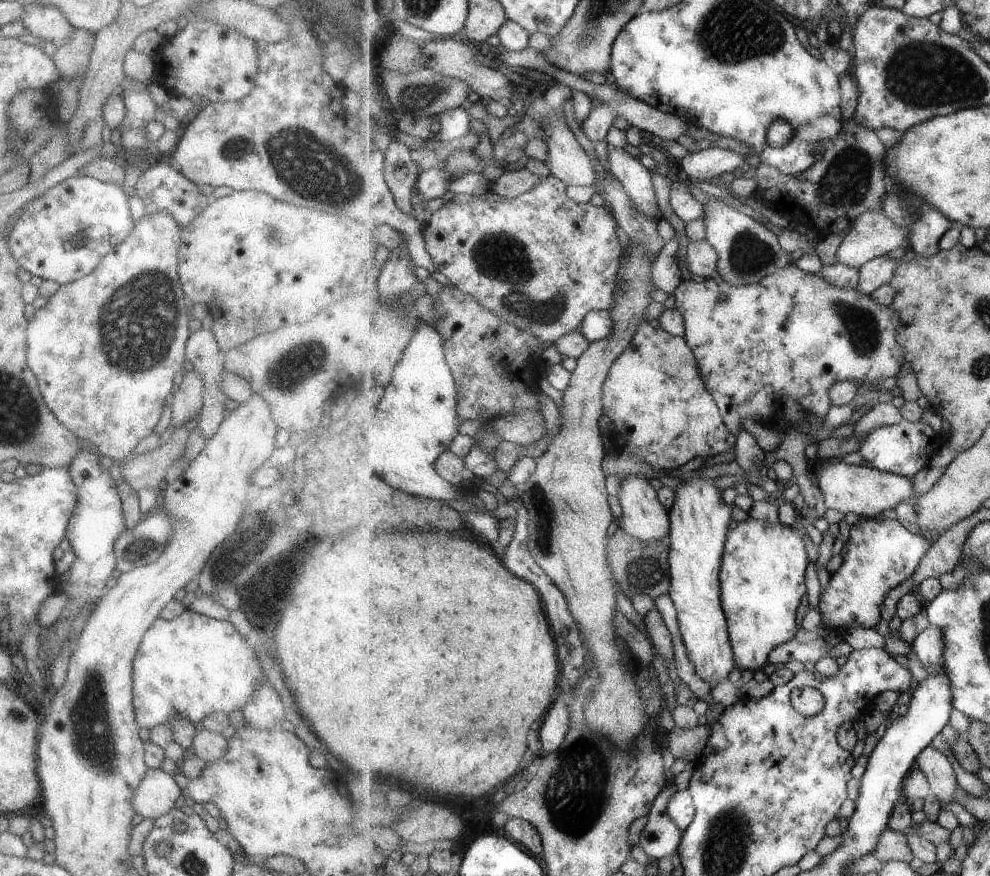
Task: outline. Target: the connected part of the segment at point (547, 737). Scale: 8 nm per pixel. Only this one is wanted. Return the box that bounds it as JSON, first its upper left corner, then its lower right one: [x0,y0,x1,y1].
[539,695,571,755]

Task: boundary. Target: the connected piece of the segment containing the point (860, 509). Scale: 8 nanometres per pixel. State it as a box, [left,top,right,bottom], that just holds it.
[812,461,921,519]

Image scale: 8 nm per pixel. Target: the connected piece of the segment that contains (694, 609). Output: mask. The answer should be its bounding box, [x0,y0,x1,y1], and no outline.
[669,473,737,686]

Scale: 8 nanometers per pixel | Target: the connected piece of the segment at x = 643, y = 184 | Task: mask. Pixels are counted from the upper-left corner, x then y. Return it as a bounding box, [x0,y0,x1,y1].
[608,146,661,220]

